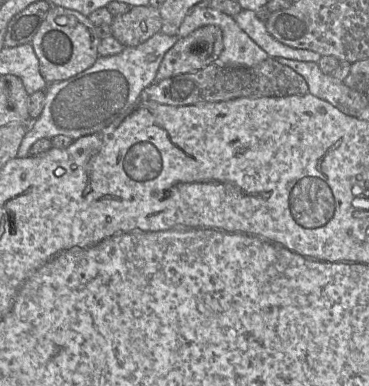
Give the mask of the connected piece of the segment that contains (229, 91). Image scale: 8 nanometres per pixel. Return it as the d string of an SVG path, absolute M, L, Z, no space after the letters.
M268 57L253 67L227 68L216 63L188 73L153 82L140 95L141 101L153 101L171 106L212 103L236 98L288 97L309 94L305 79L290 67Z

